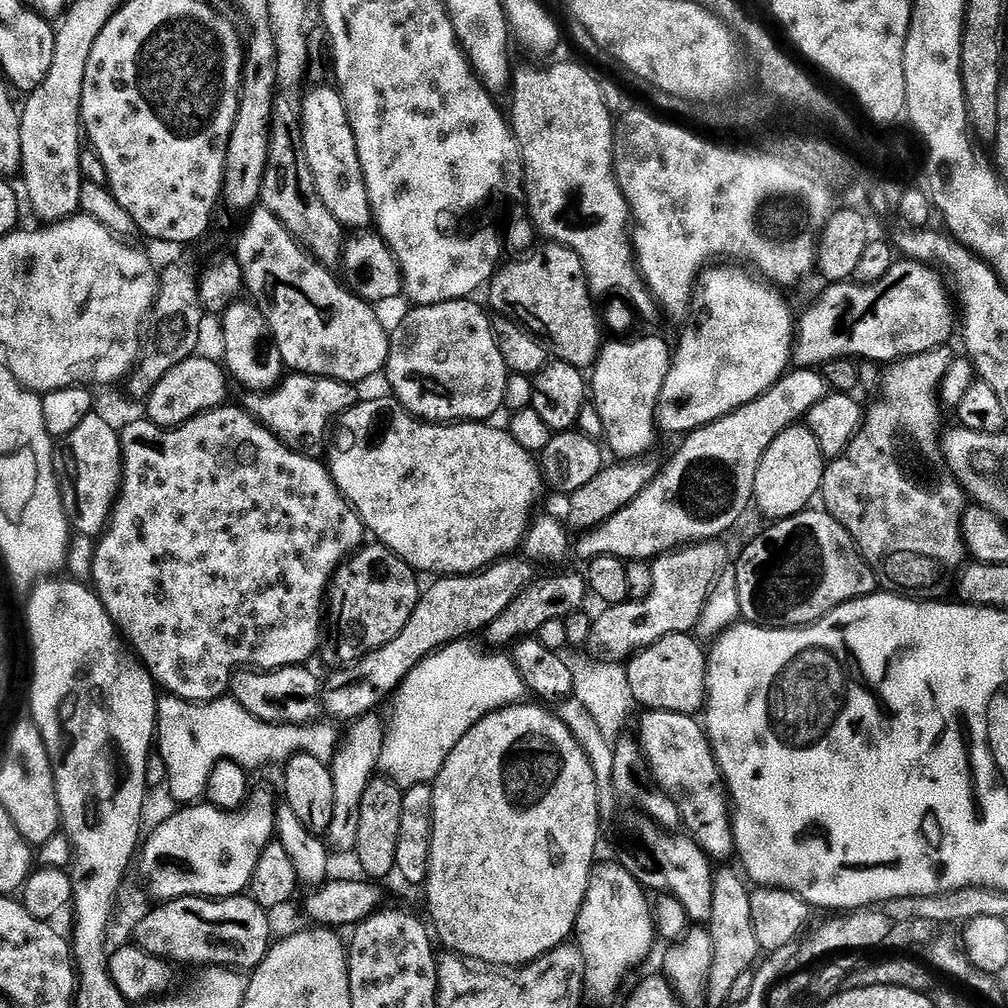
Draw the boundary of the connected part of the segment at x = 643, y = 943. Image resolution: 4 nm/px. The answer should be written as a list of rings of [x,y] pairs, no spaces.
[[[597,863],[588,879],[586,898],[576,919],[575,943],[584,954],[584,996],[592,1004],[608,1004],[616,996],[624,974],[634,965],[646,959],[652,952],[652,943],[658,937],[653,929],[653,909],[647,900],[645,889],[635,880],[623,863]]]

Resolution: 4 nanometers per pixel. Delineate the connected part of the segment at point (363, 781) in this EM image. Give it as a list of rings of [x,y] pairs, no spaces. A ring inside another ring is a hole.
[[[367,714],[352,720],[350,727],[352,729],[345,734],[341,744],[339,741],[330,760],[334,786],[330,835],[332,834],[336,840],[344,840],[347,836],[349,839],[353,835],[354,817],[357,815],[362,802],[362,794],[366,790],[368,781],[377,771],[380,762],[386,724],[383,719],[380,721],[376,714]]]

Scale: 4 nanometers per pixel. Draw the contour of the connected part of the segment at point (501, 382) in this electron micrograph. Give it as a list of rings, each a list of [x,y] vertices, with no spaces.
[[[465,298],[462,300],[444,300],[440,304],[422,304],[413,307],[413,312],[408,312],[404,316],[404,321],[390,332],[390,343],[388,346],[388,363],[386,365],[386,377],[392,383],[390,389],[391,395],[400,401],[400,404],[407,412],[412,413],[413,416],[420,420],[427,420],[429,422],[488,422],[493,418],[492,415],[499,410],[504,404],[504,395],[508,392],[508,379],[510,373],[506,362],[502,358],[502,350],[498,350],[498,342],[492,333],[492,320],[489,313],[476,305],[477,301],[472,298]]]

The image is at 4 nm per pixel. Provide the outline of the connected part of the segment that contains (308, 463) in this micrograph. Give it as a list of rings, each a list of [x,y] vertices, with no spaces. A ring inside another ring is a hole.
[[[228,407],[201,412],[180,427],[170,429],[160,428],[147,418],[136,418],[123,426],[119,433],[122,483],[106,531],[99,537],[100,545],[92,556],[94,591],[131,651],[165,693],[198,704],[221,699],[229,691],[232,674],[237,670],[295,668],[309,663],[308,659],[320,644],[320,599],[324,596],[324,587],[328,580],[330,584],[330,577],[345,559],[344,547],[355,542],[356,531],[362,528],[359,516],[340,493],[340,487],[332,481],[332,473],[325,465],[323,468],[318,461],[296,452],[300,450],[285,444],[243,407]]]

